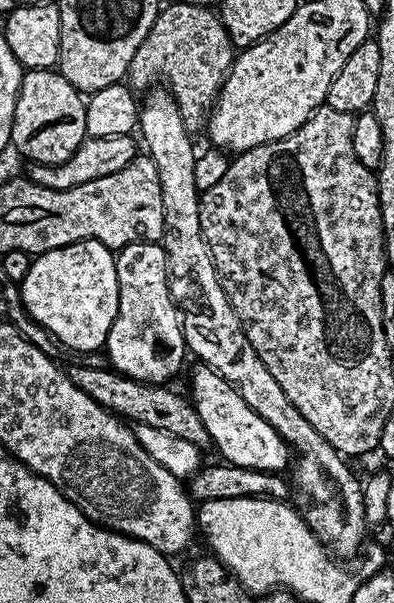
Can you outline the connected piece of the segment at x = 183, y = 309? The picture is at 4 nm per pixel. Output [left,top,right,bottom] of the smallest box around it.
[139,89,367,560]

